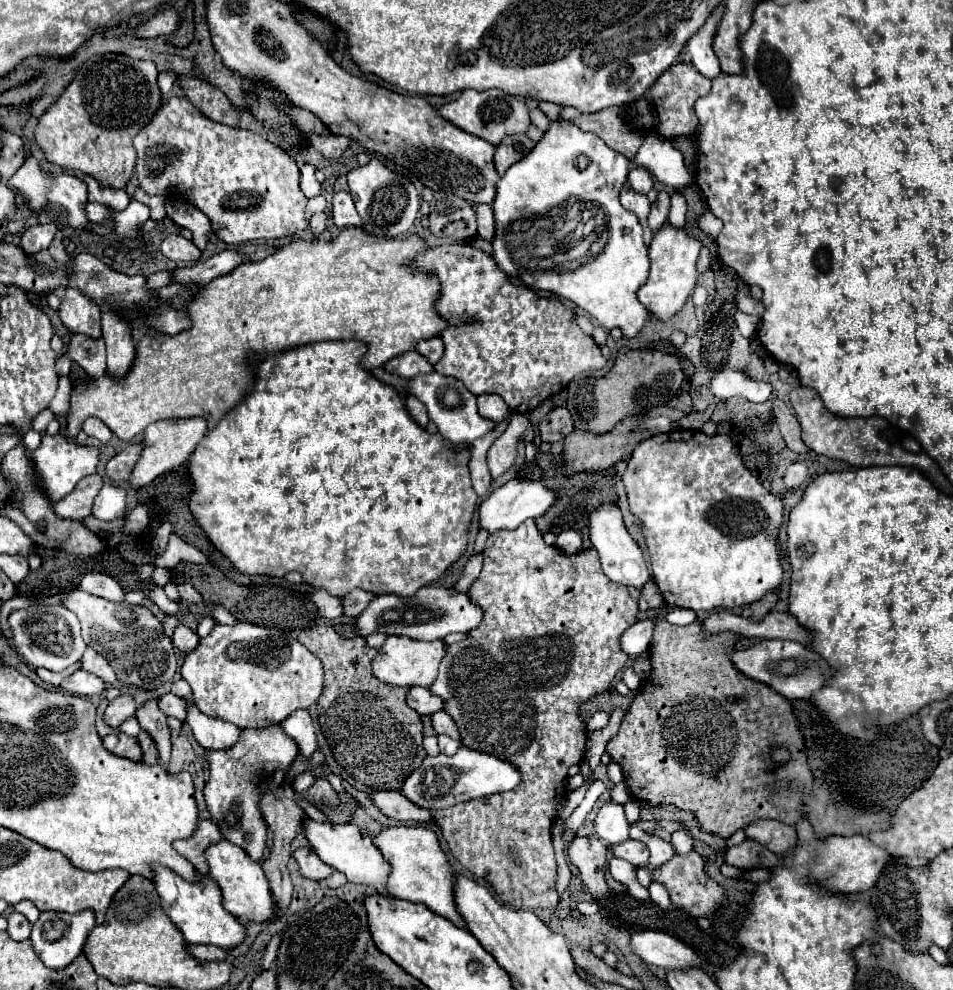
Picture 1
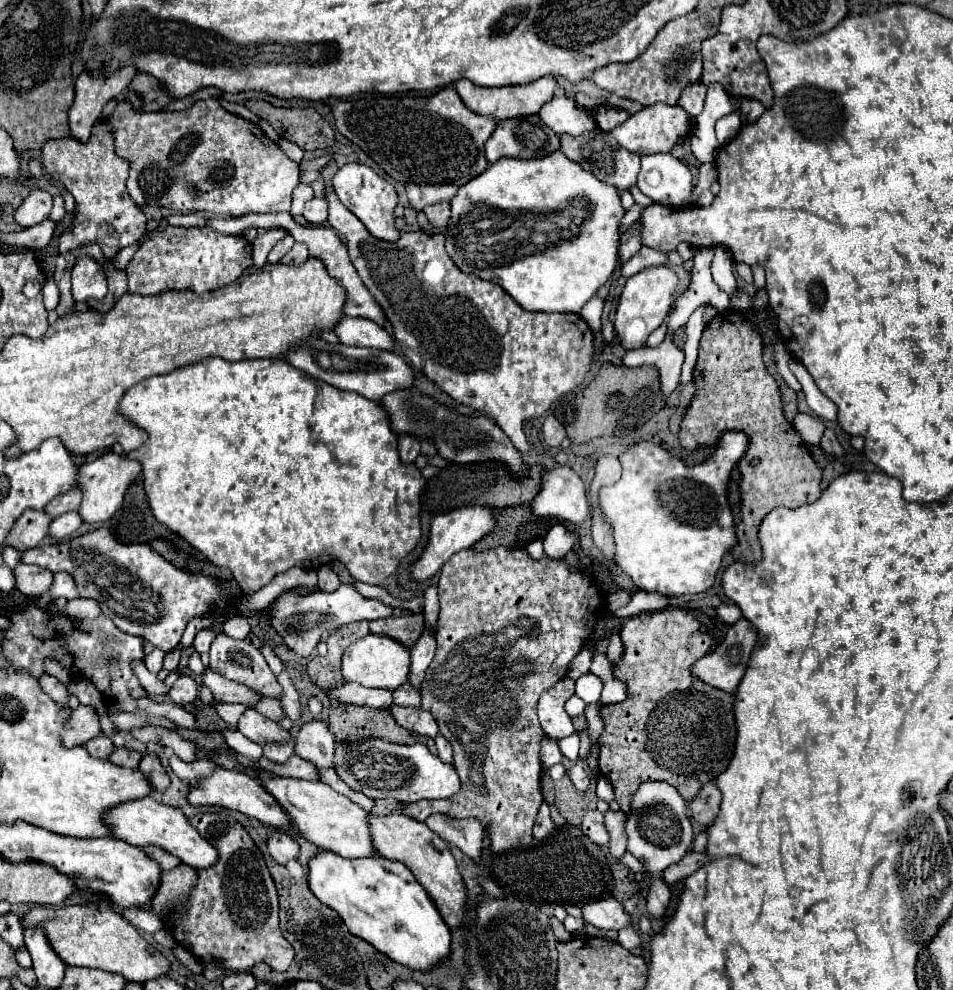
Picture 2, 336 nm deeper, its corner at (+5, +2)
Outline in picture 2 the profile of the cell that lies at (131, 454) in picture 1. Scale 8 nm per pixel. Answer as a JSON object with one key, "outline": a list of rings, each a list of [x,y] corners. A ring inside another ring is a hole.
{"outline":[[[73,486],[69,492],[59,494],[57,498],[53,498],[53,502],[49,502],[49,506],[45,506],[45,510],[47,510],[53,518],[57,518],[57,516],[61,516],[61,514],[65,514],[65,512],[77,510],[79,504],[81,504],[81,498],[83,498],[83,492],[81,492],[77,486]]]}

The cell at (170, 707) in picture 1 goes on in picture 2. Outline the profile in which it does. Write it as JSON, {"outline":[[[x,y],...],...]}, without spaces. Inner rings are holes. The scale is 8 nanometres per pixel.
{"outline":[[[181,674],[179,678],[177,678],[177,682],[171,686],[171,690],[169,690],[169,698],[171,698],[171,702],[175,702],[175,704],[191,704],[195,698],[197,698],[197,694],[199,694],[199,684],[197,684],[197,680],[193,678],[193,676],[189,676],[189,674]]]}

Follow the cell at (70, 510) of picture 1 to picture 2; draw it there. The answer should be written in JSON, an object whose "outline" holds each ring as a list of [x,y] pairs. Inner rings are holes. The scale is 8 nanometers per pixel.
{"outline":[[[25,510],[25,514],[21,514],[17,526],[13,528],[13,534],[9,534],[5,544],[17,548],[19,552],[35,548],[49,540],[51,522],[53,518],[49,518],[45,510]]]}

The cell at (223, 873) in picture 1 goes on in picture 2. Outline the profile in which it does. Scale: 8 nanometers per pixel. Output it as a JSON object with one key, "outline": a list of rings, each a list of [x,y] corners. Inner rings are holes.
{"outline":[[[143,798],[115,806],[113,810],[109,810],[109,814],[105,814],[105,822],[109,824],[115,838],[141,848],[155,844],[177,856],[181,862],[193,866],[195,870],[207,870],[217,864],[217,848],[209,844],[205,838],[201,838],[201,834],[189,824],[181,808],[167,806],[153,798]]]}

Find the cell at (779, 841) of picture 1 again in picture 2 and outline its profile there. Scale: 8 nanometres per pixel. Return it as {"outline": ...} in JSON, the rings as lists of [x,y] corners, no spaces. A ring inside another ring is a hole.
{"outline":[[[711,784],[701,788],[697,798],[693,798],[693,802],[689,804],[689,810],[693,820],[697,820],[701,826],[707,828],[717,820],[719,806],[721,806],[721,792],[715,784]]]}

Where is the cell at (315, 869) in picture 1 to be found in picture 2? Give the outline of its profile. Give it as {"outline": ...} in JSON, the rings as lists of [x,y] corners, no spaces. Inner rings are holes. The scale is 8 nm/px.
{"outline":[[[271,832],[269,840],[267,840],[267,848],[269,848],[271,858],[281,866],[285,866],[289,860],[299,858],[297,840],[285,832]]]}

